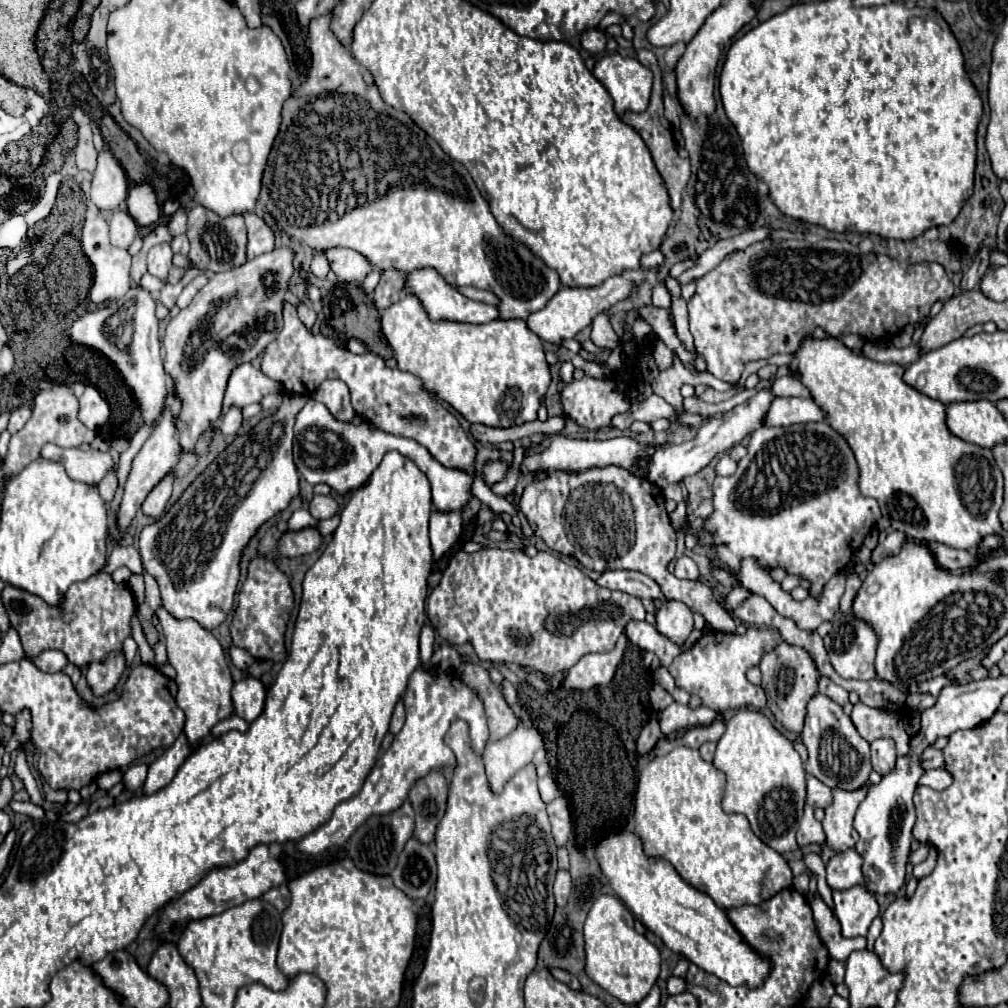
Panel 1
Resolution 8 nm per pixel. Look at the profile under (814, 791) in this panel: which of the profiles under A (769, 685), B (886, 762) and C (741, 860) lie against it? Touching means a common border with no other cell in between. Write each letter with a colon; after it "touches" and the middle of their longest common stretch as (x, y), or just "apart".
A: apart
B: apart
C: apart

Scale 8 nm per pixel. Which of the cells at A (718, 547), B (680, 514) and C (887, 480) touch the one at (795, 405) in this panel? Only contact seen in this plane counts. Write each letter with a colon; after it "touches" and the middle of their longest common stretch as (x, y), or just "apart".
A: touches (794, 423)
B: apart
C: touches (820, 407)

